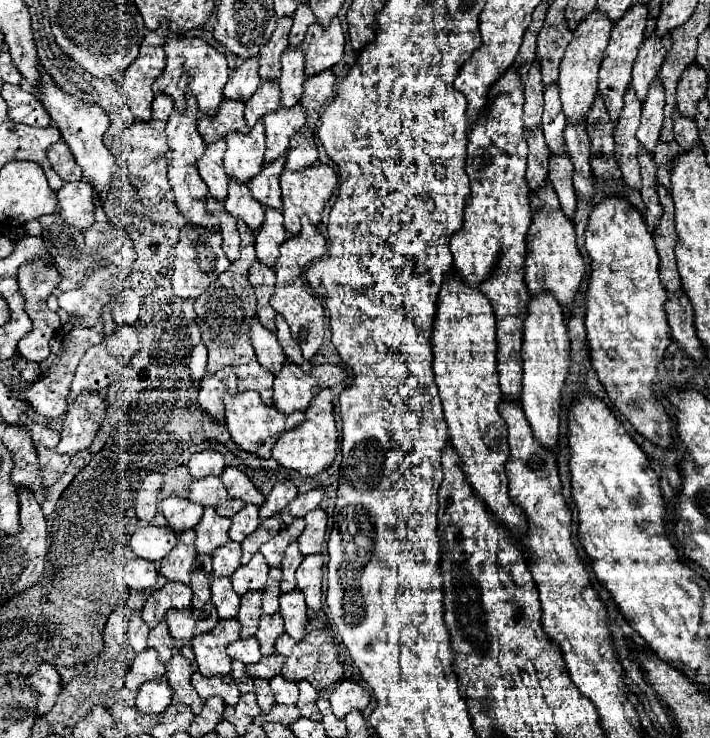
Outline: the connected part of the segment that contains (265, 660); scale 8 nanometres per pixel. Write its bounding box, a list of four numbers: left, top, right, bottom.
[246,653,286,679]

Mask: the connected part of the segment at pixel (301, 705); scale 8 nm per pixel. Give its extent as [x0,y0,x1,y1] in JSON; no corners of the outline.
[296,681,320,721]

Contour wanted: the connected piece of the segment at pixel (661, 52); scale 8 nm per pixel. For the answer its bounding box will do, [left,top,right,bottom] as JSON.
[632,35,672,101]

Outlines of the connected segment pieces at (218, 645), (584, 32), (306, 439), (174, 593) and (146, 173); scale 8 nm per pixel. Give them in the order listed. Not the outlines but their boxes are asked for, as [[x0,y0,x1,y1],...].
[[192,619,240,675],[558,11,612,123],[272,389,338,477],[142,581,192,627],[114,93,174,205]]

